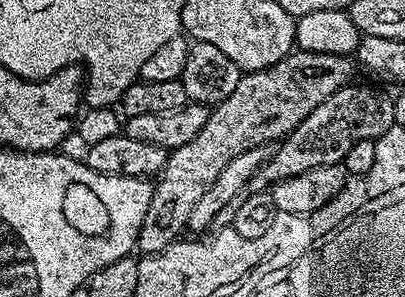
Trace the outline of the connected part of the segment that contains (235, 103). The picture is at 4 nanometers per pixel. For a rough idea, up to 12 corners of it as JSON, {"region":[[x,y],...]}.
{"region":[[295,49],[243,73],[169,151],[136,243],[164,252],[242,152],[286,138],[351,81],[353,57]]}

